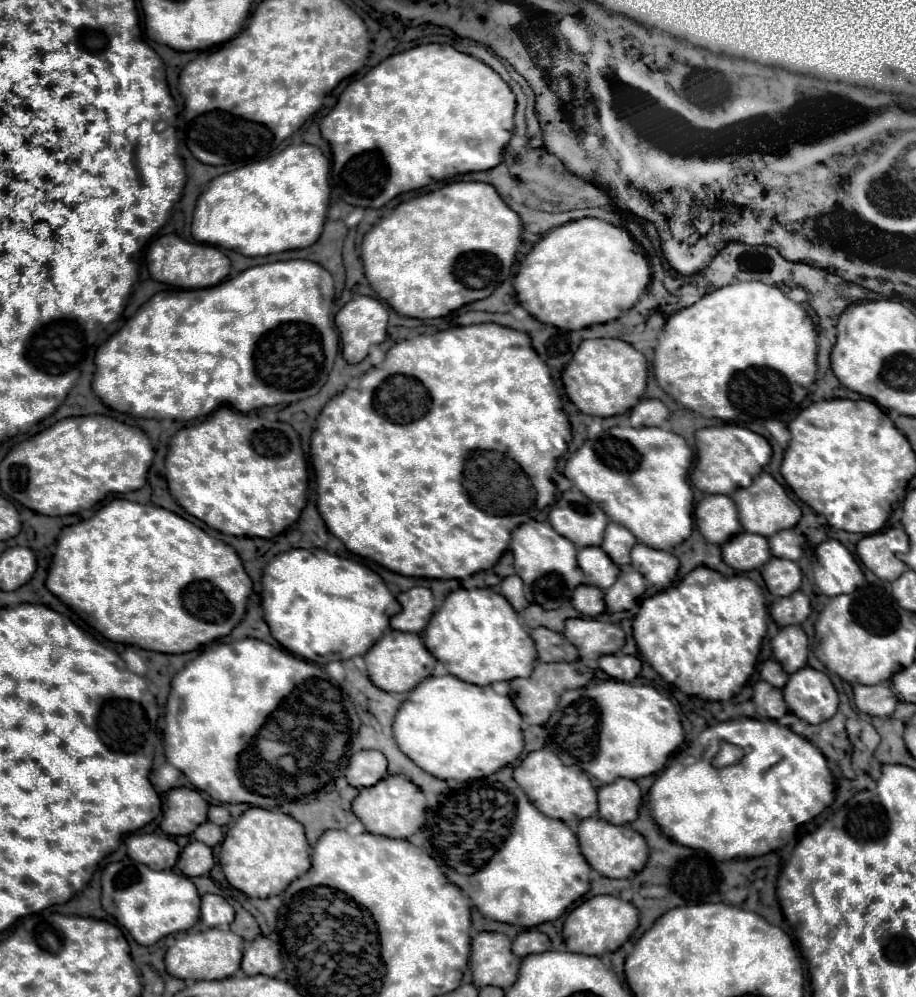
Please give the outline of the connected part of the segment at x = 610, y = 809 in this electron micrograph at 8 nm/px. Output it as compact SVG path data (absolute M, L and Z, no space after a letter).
M615 780L597 790L599 816L611 824L629 824L639 814L641 790L633 780Z

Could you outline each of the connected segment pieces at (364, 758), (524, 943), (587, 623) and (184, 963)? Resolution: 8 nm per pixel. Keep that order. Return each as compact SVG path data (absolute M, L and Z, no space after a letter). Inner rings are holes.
M377 750L355 752L345 770L345 778L355 788L375 786L387 776L387 758Z
M525 930L513 942L513 952L519 958L529 956L531 952L547 952L547 950L551 950L551 940L539 930Z
M571 618L563 636L575 644L581 660L597 660L603 654L615 654L625 644L625 632L619 624L593 618Z
M195 926L185 932L179 932L167 936L164 940L166 947L165 968L169 976L181 978L181 980L223 980L233 976L239 970L241 956L243 956L243 938L233 934L231 930L219 930L211 928L203 932L195 933Z

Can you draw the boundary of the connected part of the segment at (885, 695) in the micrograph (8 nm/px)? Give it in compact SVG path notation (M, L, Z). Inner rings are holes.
M855 684L853 694L855 694L855 706L869 716L881 716L881 718L891 716L895 704L899 702L895 692L885 684L875 684L875 686Z

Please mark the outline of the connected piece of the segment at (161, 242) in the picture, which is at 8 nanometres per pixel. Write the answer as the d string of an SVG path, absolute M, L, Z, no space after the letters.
M161 236L157 242L153 242L147 250L147 268L153 280L167 282L179 288L209 288L225 280L231 270L229 258L217 250L215 246L207 244L189 244L179 240L177 236Z

